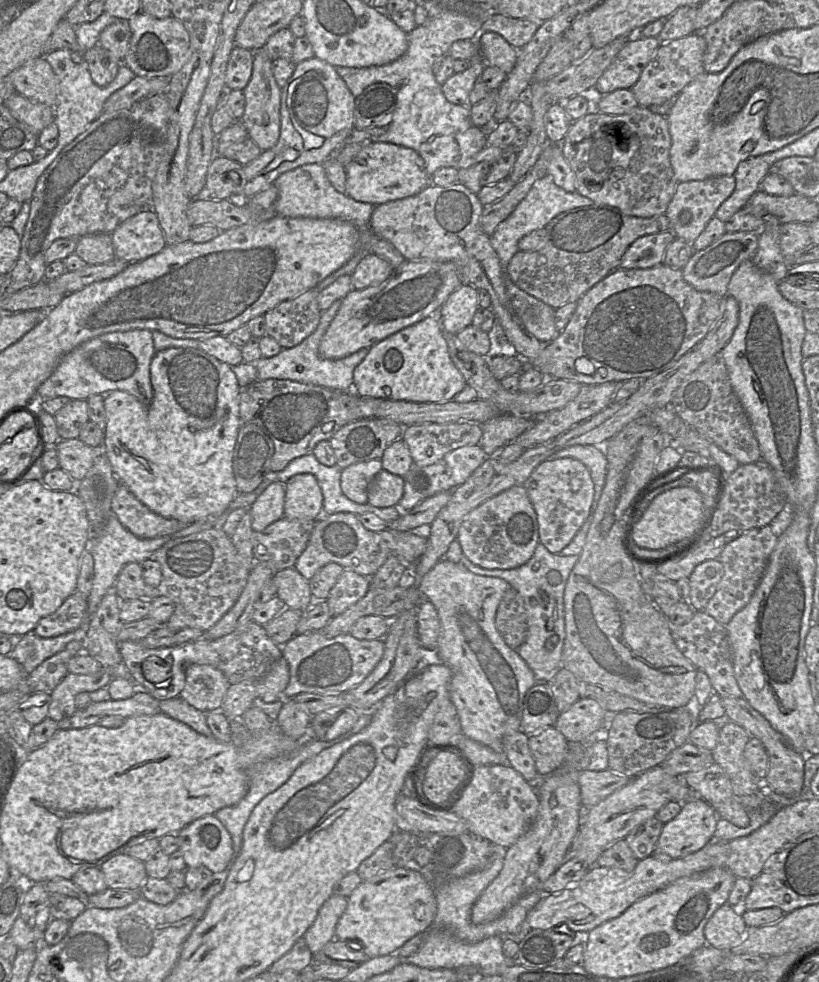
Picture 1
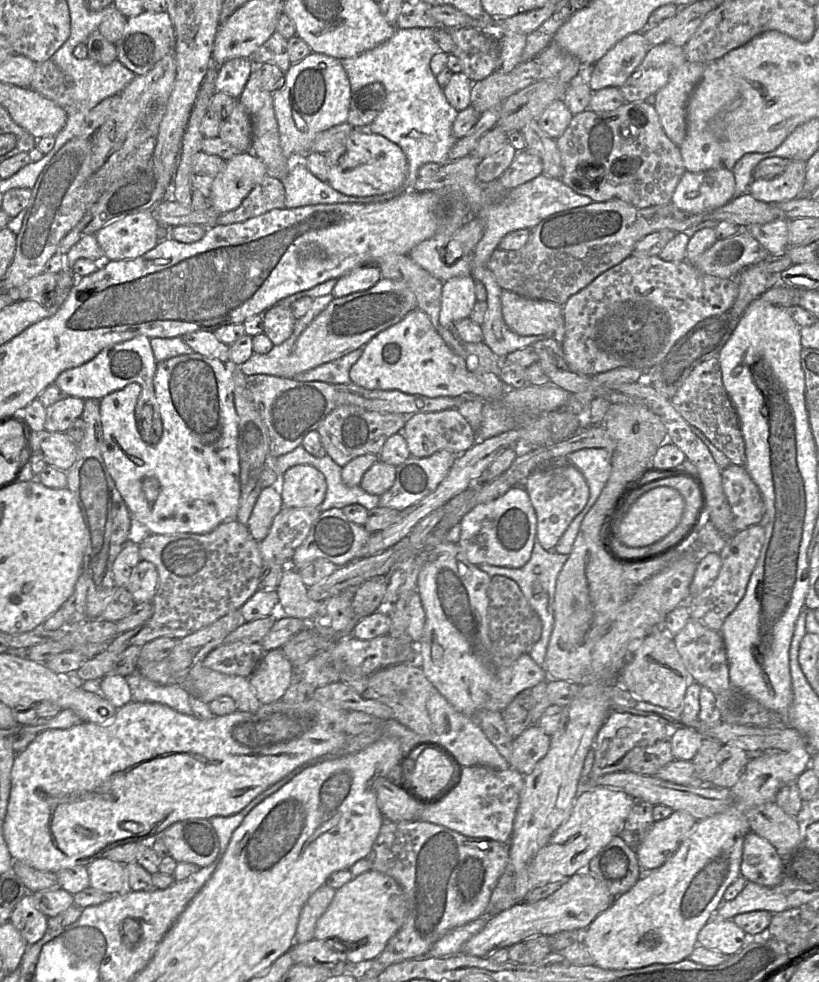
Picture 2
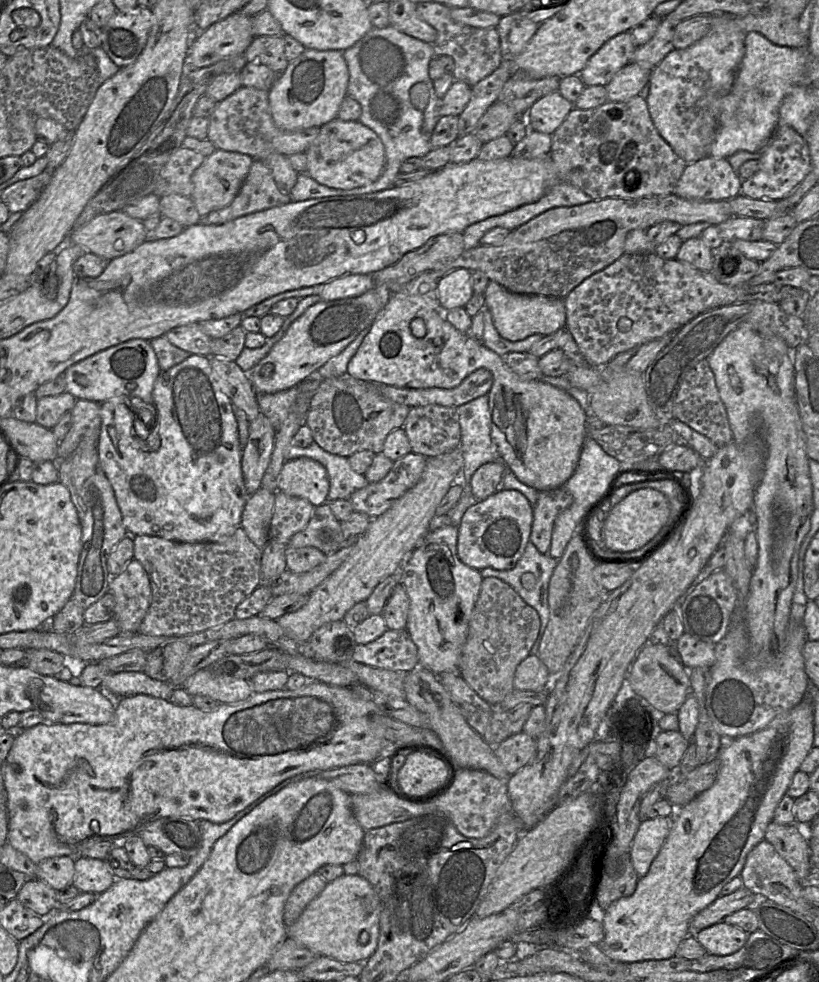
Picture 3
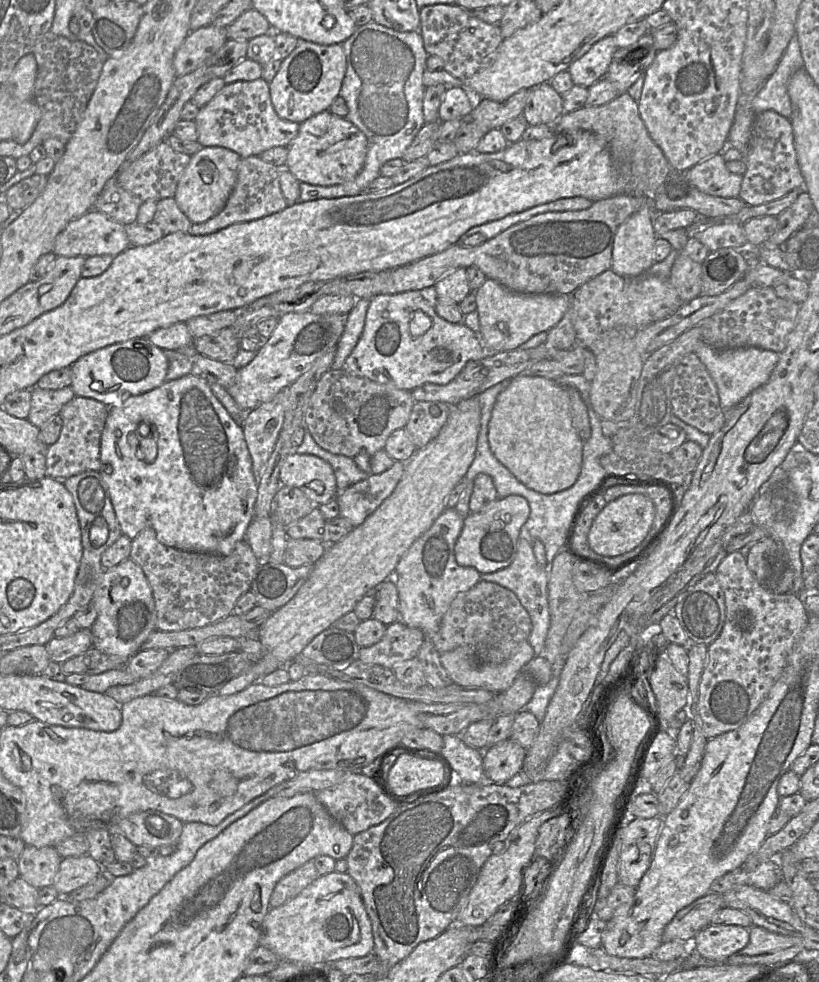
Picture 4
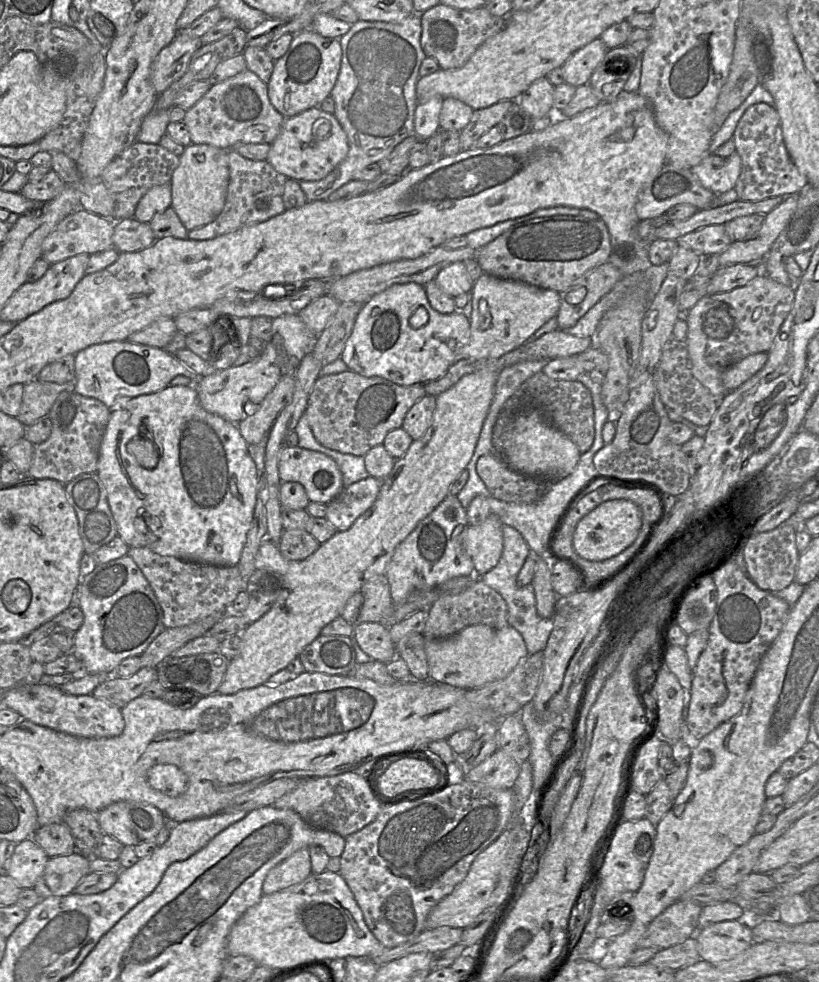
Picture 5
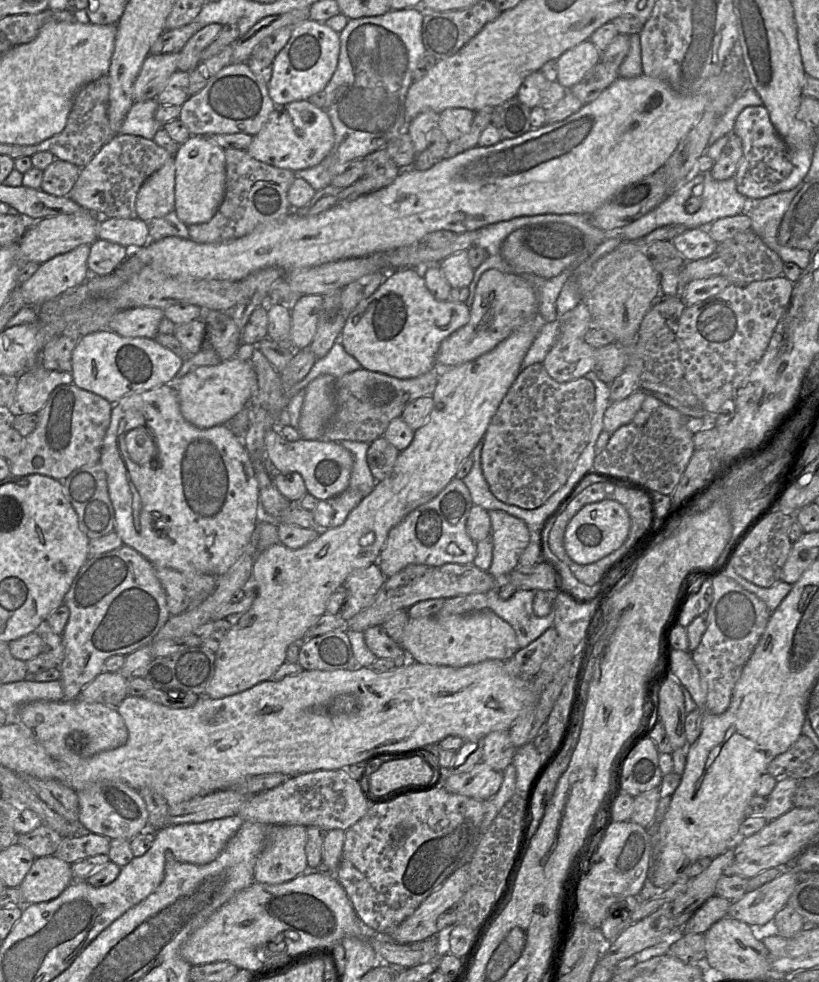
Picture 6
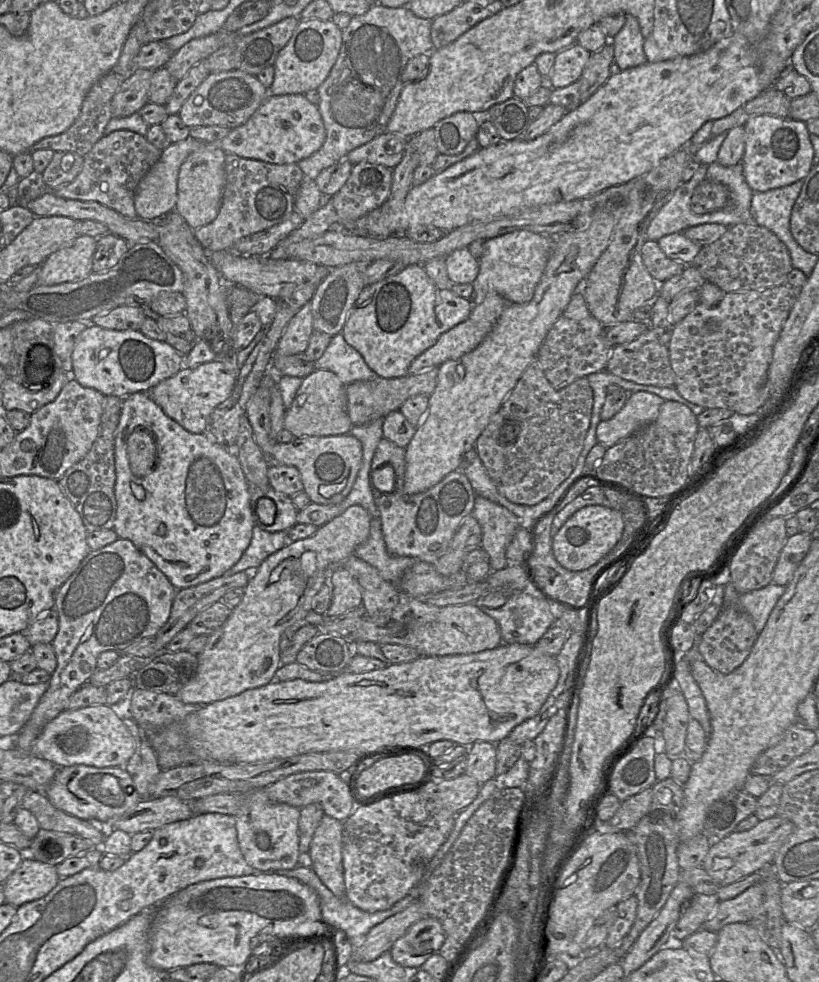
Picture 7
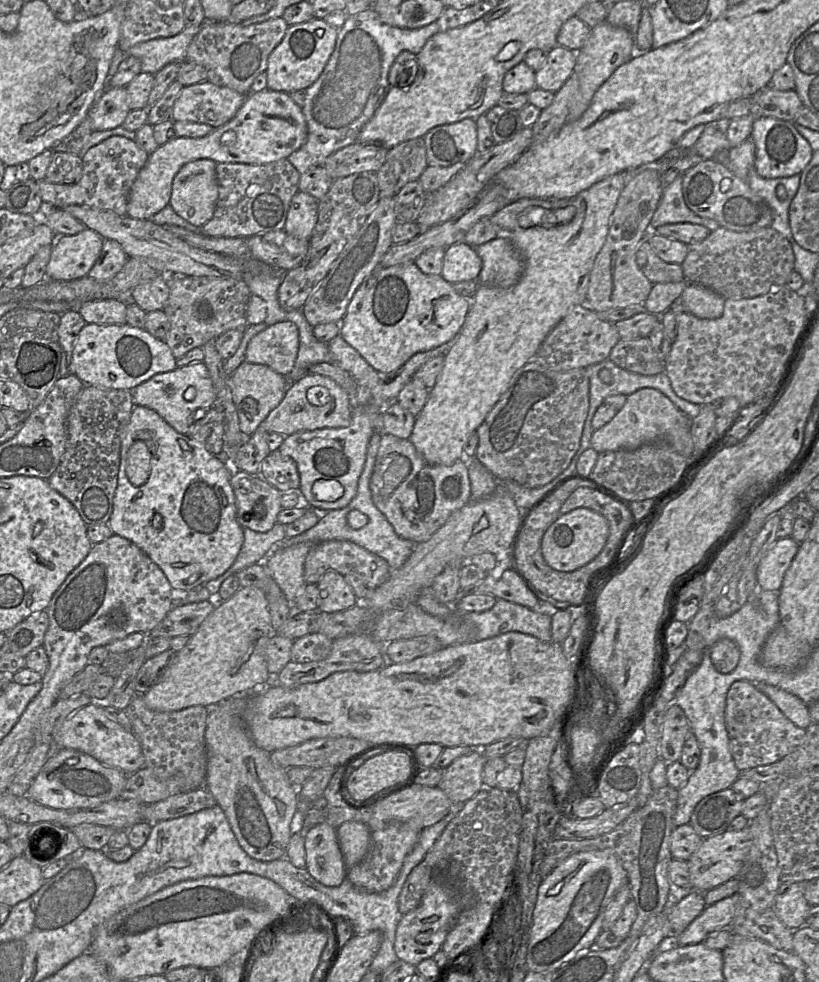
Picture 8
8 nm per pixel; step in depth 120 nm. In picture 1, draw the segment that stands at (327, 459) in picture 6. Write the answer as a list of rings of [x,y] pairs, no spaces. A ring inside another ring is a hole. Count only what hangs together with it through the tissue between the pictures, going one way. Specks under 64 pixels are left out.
[[[297,474],[284,485],[284,517],[288,520],[317,521],[323,512],[323,495],[315,476]]]

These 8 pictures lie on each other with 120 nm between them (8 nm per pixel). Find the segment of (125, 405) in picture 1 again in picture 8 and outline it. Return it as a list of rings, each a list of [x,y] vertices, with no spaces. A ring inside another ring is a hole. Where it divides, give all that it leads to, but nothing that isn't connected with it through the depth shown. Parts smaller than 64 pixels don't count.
[[[136,405],[123,430],[117,487],[108,525],[115,535],[134,543],[156,563],[174,591],[190,591],[226,572],[243,544],[244,528],[236,518],[236,501],[230,484],[232,470],[203,446],[177,432],[156,411]],[[135,440],[143,440],[152,453],[149,478],[140,486],[132,485],[126,475],[127,451]]]

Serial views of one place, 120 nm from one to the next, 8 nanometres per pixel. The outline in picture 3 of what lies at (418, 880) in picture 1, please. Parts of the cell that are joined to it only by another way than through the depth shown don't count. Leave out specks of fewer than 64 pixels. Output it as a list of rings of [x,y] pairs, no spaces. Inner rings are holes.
[[[358,874],[342,875],[327,883],[298,920],[287,927],[287,937],[317,956],[340,962],[365,962],[377,949],[380,913],[381,902],[373,886]]]

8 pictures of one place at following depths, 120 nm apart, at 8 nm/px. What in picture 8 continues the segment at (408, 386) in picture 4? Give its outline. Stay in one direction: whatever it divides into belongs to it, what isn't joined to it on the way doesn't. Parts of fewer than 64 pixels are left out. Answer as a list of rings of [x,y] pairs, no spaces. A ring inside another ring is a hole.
[[[415,262],[396,265],[392,267],[378,267],[369,277],[367,277],[355,292],[351,302],[348,305],[346,314],[340,322],[339,335],[342,339],[354,348],[380,375],[387,375],[398,370],[405,364],[413,355],[432,350],[438,346],[446,344],[456,338],[460,332],[467,313],[470,309],[471,301],[459,295],[452,284],[448,283],[442,275],[427,275],[420,271]]]

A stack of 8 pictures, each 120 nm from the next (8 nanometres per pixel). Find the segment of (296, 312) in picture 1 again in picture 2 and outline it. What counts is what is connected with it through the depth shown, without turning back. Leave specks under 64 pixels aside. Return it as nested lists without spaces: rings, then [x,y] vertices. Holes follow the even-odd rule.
[[[275,305],[263,313],[263,333],[280,345],[293,333],[295,322],[290,306]]]

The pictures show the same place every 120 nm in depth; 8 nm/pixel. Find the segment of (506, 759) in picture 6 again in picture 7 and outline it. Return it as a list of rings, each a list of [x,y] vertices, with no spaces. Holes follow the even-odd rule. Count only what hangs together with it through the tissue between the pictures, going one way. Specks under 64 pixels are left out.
[[[475,742],[468,748],[465,775],[479,784],[496,777],[496,745],[490,742]]]

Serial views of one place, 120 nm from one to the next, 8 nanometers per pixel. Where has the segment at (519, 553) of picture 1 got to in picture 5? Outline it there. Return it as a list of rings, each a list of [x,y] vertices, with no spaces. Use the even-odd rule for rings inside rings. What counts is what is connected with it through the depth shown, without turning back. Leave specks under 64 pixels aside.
[[[494,513],[479,525],[469,525],[462,533],[462,545],[478,574],[484,575],[499,562],[503,552],[504,524]]]

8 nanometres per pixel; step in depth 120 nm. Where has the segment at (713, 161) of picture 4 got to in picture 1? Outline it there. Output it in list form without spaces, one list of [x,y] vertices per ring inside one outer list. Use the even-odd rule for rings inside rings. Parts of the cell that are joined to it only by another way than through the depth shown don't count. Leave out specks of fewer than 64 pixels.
[[[733,175],[712,177],[700,181],[679,182],[665,212],[671,223],[671,232],[676,238],[692,244],[704,231],[720,205],[732,195],[734,190],[735,178]]]

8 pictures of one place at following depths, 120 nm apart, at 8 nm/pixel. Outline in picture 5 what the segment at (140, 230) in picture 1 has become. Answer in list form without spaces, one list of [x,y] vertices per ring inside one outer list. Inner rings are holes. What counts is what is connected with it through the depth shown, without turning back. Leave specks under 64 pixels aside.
[[[78,208],[61,220],[54,230],[44,239],[41,258],[51,265],[78,254],[86,253],[92,255],[114,248],[112,240],[114,223],[113,220],[103,218],[83,208]]]

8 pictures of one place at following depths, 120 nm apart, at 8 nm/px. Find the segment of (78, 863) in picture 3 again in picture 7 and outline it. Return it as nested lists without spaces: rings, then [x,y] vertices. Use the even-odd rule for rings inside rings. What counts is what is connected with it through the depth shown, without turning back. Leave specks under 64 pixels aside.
[[[25,855],[19,867],[2,884],[5,901],[18,908],[43,898],[57,885],[59,879],[56,866]]]

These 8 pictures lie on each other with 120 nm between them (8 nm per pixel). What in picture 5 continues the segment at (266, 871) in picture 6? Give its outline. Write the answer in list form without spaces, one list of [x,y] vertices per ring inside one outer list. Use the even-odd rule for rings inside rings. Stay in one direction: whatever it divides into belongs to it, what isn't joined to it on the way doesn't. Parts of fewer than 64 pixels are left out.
[[[303,848],[272,868],[266,875],[263,895],[270,895],[299,884],[312,874],[308,848]]]

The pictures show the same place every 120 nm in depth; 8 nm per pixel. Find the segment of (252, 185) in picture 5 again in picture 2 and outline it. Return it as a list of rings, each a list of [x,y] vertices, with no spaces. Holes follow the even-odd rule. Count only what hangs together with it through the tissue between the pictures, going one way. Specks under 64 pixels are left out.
[[[268,173],[250,191],[238,208],[220,214],[216,225],[244,222],[273,209],[282,208],[285,208],[285,188],[281,180]]]

